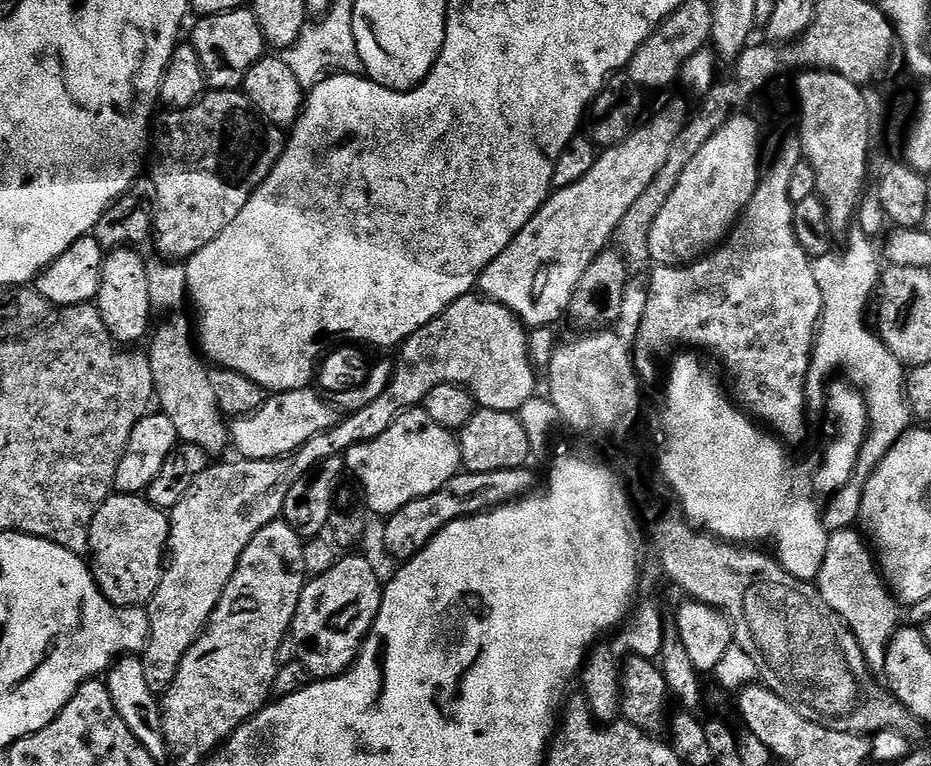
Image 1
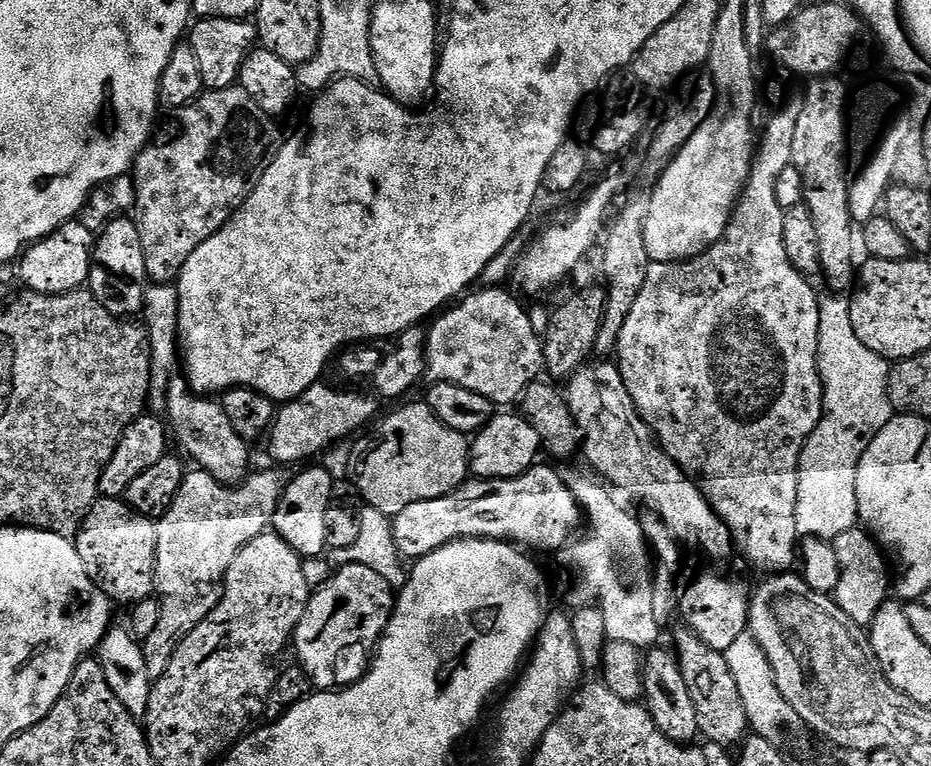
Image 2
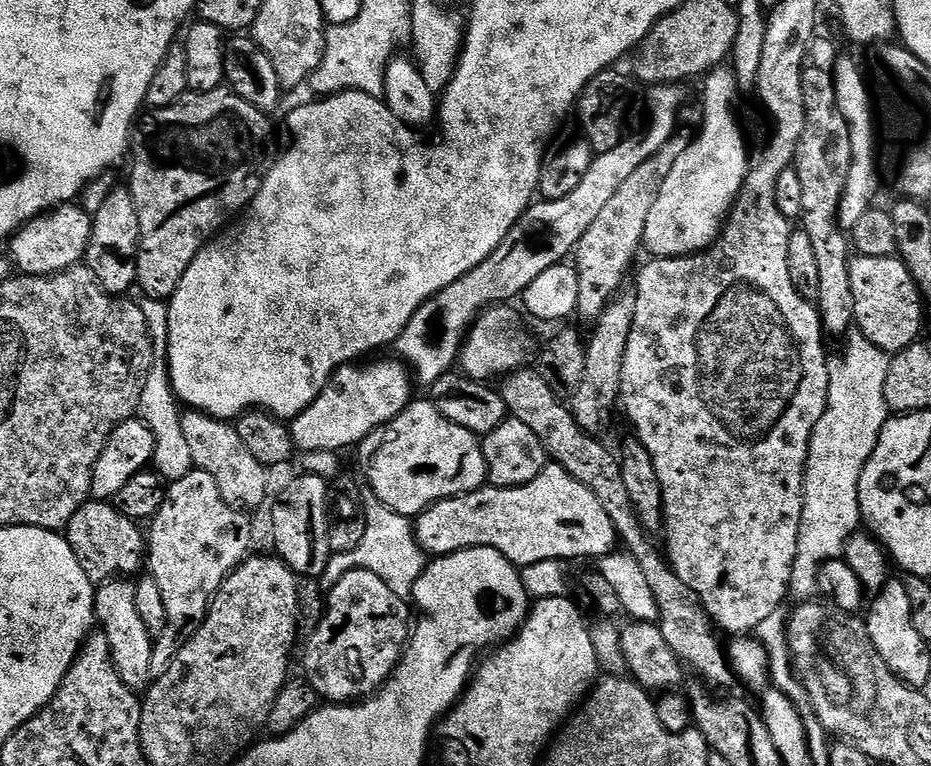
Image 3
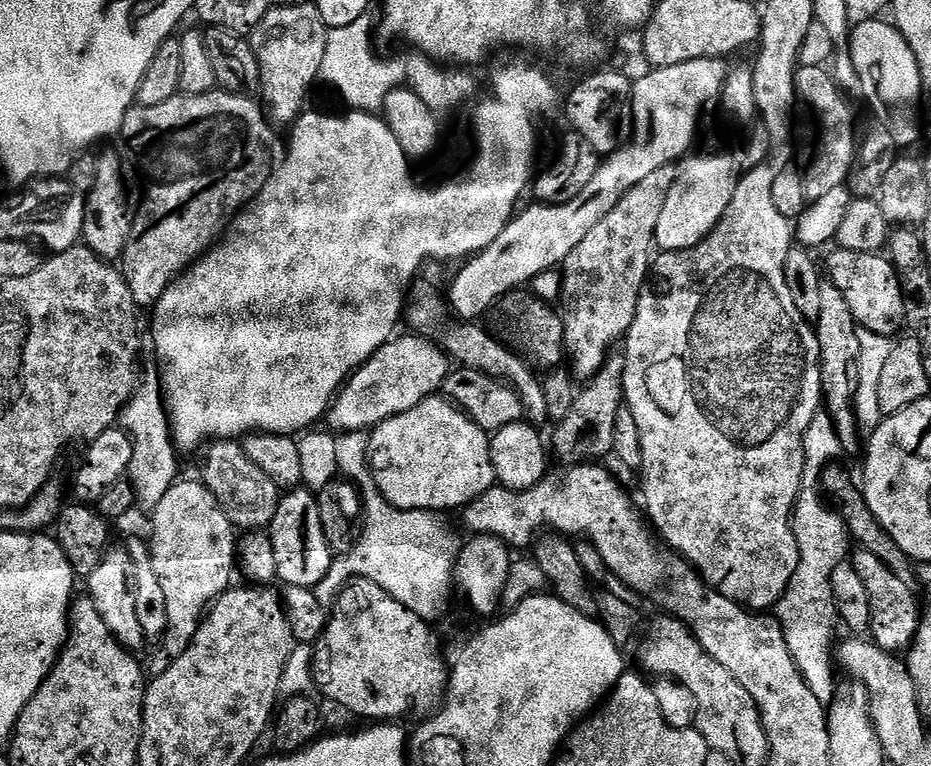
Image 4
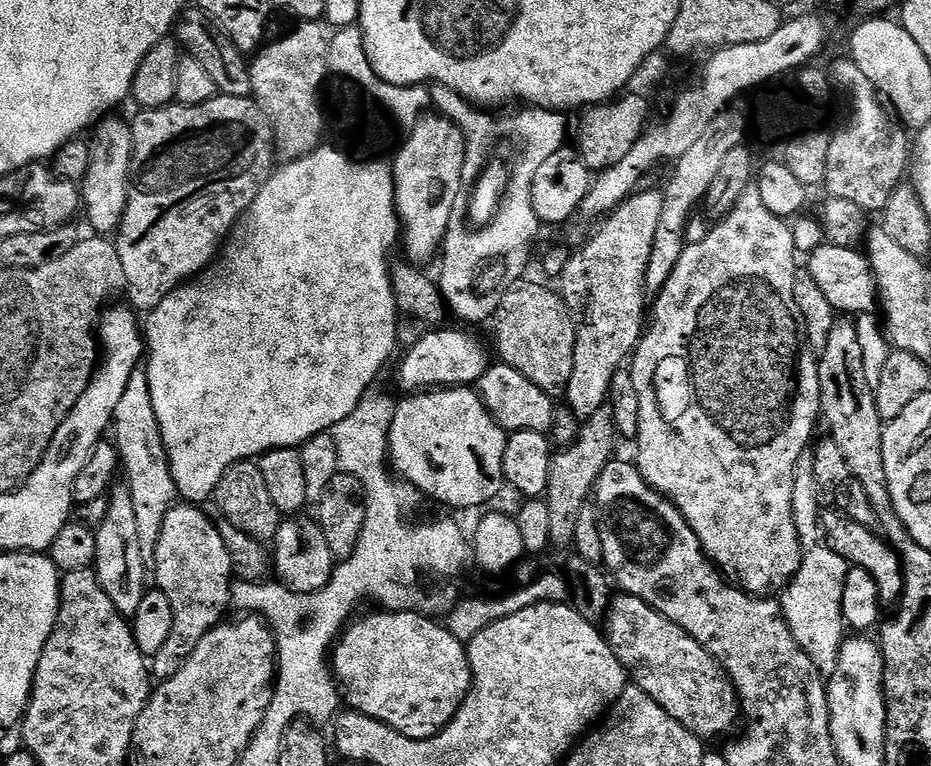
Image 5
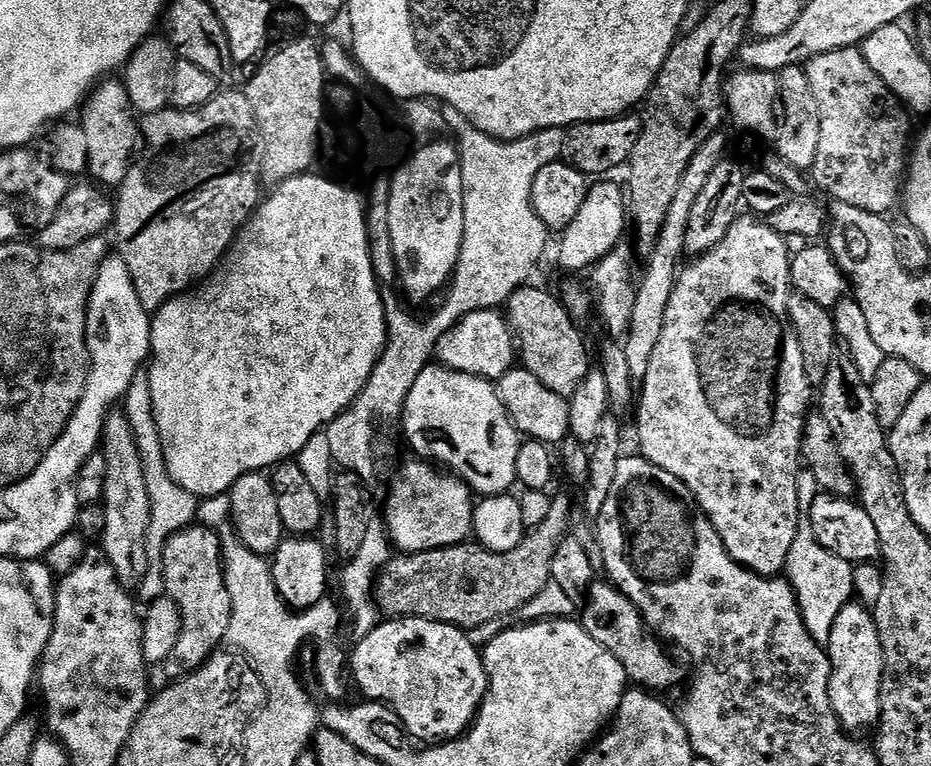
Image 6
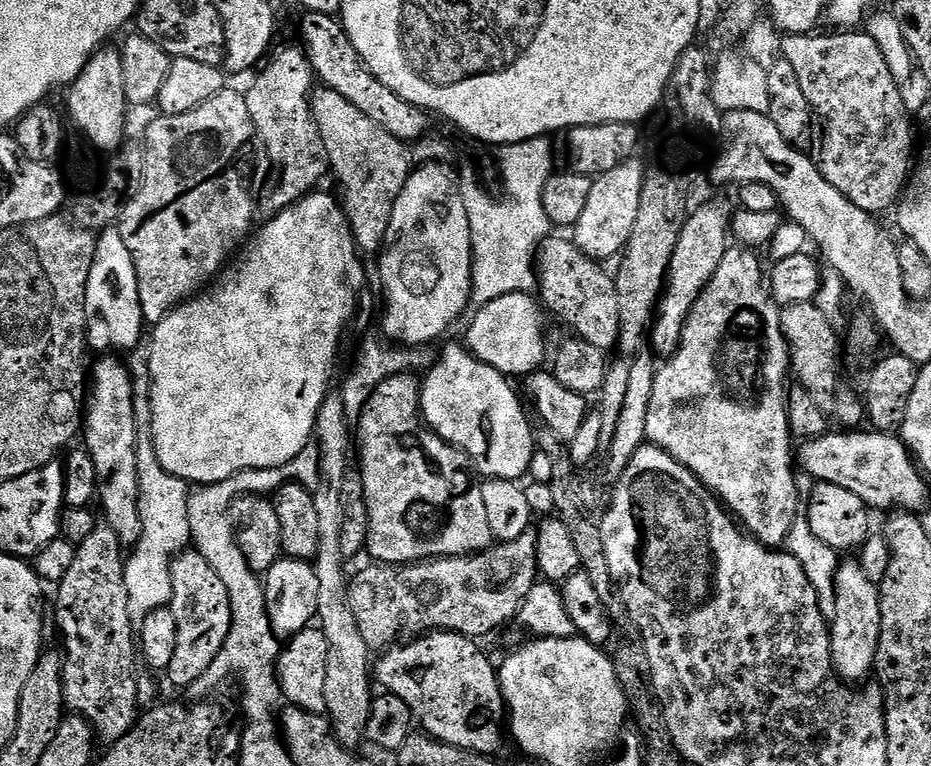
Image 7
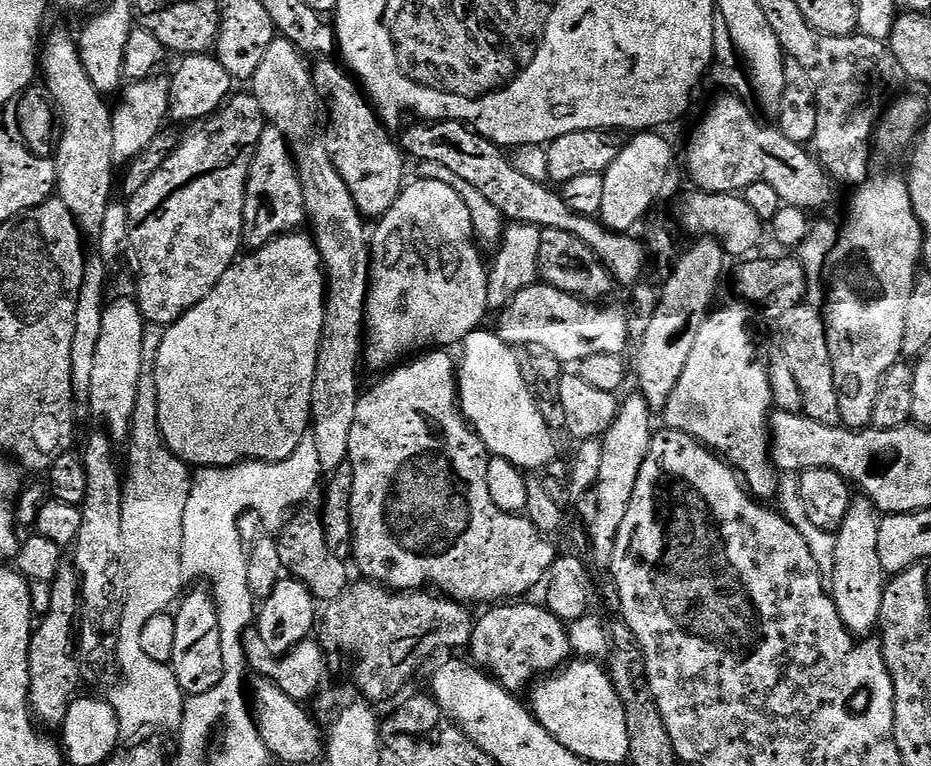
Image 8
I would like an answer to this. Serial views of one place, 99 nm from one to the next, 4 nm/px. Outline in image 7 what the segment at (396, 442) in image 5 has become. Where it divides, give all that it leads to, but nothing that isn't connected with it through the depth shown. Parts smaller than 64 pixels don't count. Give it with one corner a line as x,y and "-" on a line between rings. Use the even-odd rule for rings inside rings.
463,343
448,344
444,348
444,352
443,352
443,348
442,348
442,351
436,357
435,364
433,364
431,368
427,369
425,376
428,376
428,377
426,377
426,378
423,377
422,385
420,387
420,414
421,414
421,417
424,421
424,423
427,424
428,427
431,428
433,432
436,432
437,434
439,434
439,436
442,437
447,444
453,444
453,445
455,445
456,448
462,449
465,453
467,453
468,456
472,457
473,464
475,464
477,466
483,466
483,464
497,464
498,467
504,468
504,472
502,472
503,479
519,481
521,479
520,476
527,477
529,475
530,469
532,467
532,456
538,451
538,444
536,444
535,438
532,437
532,424
530,421
528,421
527,414
524,413
525,401
522,399
522,396
521,396
522,401
520,401
519,394
516,393
514,389
512,389
513,381
511,379
509,379
509,377
503,376
503,374
500,373
498,370
494,370
494,366
490,366
486,362
482,362
481,360
479,360
478,357
473,354
473,352
468,351
467,347
465,347
465,345

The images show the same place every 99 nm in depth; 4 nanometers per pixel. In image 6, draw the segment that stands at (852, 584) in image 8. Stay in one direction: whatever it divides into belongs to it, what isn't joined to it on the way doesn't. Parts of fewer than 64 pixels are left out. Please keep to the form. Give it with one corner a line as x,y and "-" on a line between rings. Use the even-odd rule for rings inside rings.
849,601
838,614
834,627
830,630
830,638
826,645
828,661
832,667
830,674
830,706
832,712
840,719
840,726
848,734
860,734
867,728
875,729
880,723
880,691
884,677
884,655
882,654
882,638
878,634
875,615
869,607

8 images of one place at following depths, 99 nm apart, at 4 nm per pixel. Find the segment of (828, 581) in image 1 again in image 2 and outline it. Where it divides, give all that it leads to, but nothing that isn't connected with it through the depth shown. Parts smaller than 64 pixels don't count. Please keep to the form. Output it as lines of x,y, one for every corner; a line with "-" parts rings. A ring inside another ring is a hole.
860,526
846,530
846,534
838,534
834,547
840,567
840,581
834,599
842,610
846,610
846,614
850,614
854,623
861,626
871,625
872,619
890,596
888,568
884,565
885,553
875,539

